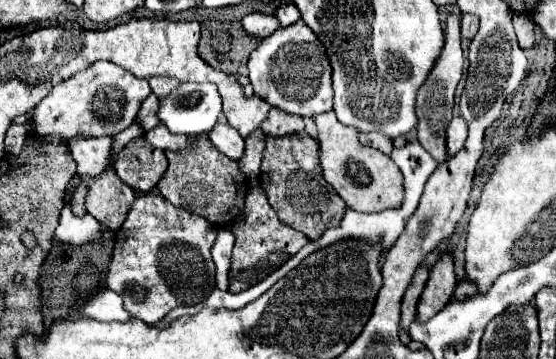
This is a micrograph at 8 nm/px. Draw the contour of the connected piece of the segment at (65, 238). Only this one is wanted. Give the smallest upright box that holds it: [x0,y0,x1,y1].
[54,205,102,245]

